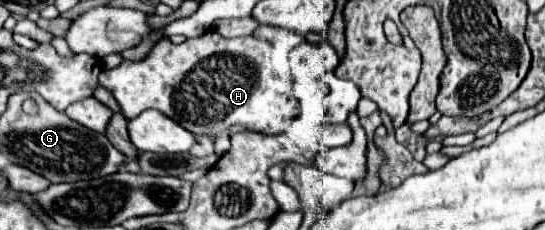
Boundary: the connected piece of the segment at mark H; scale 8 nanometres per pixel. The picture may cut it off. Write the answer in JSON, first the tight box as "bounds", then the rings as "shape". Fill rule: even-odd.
{"bounds":[99,29,297,157],"shape":[[[213,29],[181,45],[163,37],[145,59],[123,61],[115,69],[101,71],[99,83],[113,91],[125,119],[135,119],[145,109],[157,109],[195,135],[215,137],[219,157],[229,149],[233,127],[279,135],[297,113],[291,77],[281,71],[271,43],[255,37],[227,39]]]}

